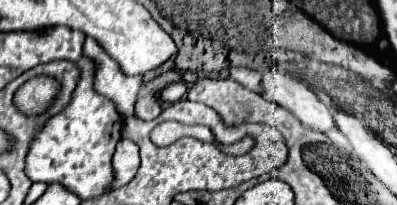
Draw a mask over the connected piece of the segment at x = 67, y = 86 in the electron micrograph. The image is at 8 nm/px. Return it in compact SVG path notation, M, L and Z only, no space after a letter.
M51 61L51 63L43 63L43 65L37 65L35 69L29 71L31 77L35 77L37 73L47 73L47 75L55 75L59 81L61 81L61 93L59 93L59 99L57 103L61 103L63 107L67 107L71 103L71 95L79 83L79 77L81 77L81 71L75 63L71 61Z

